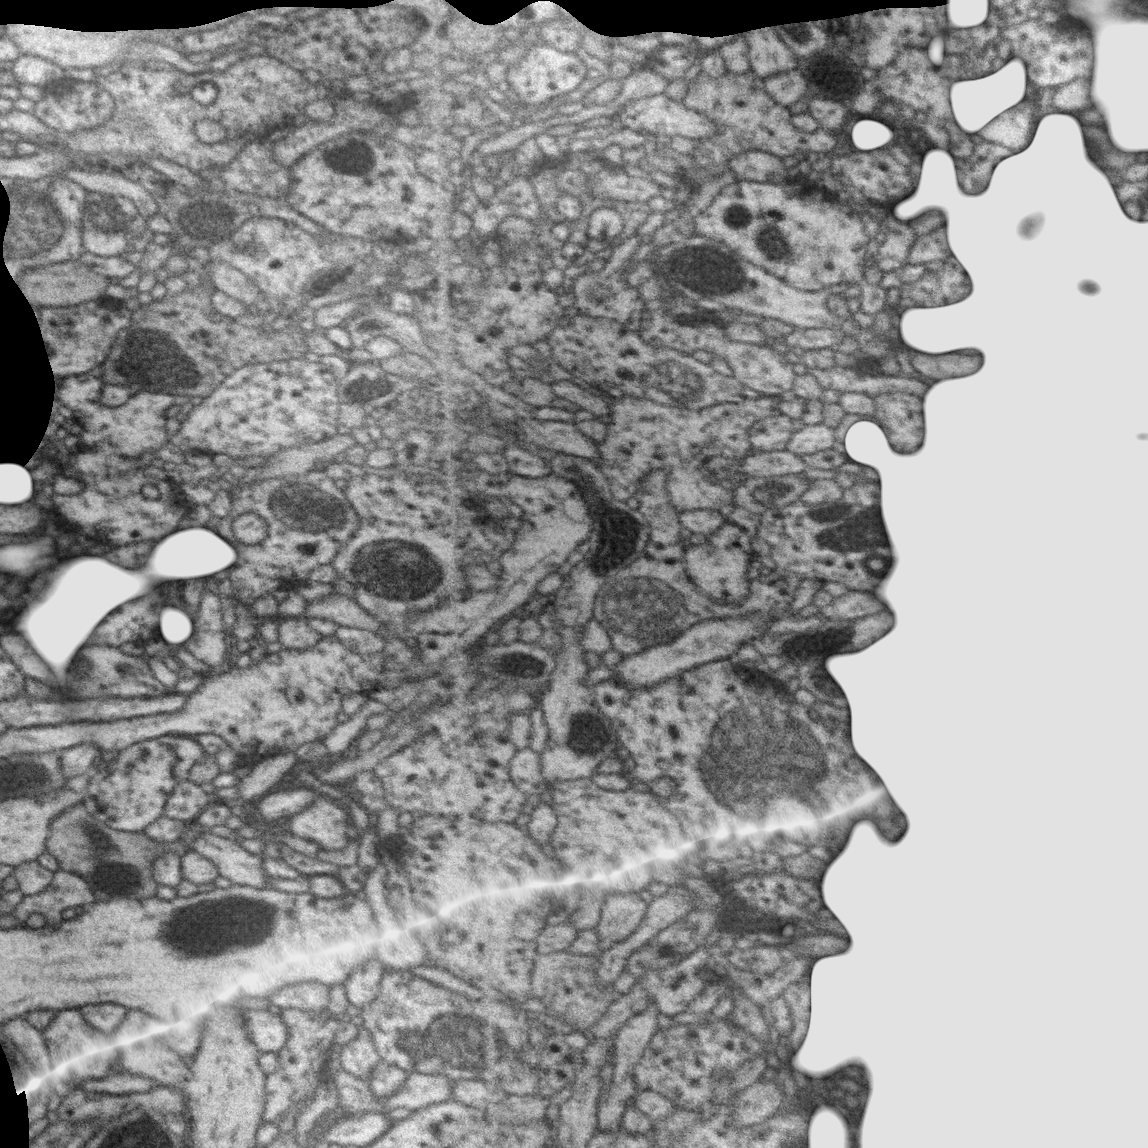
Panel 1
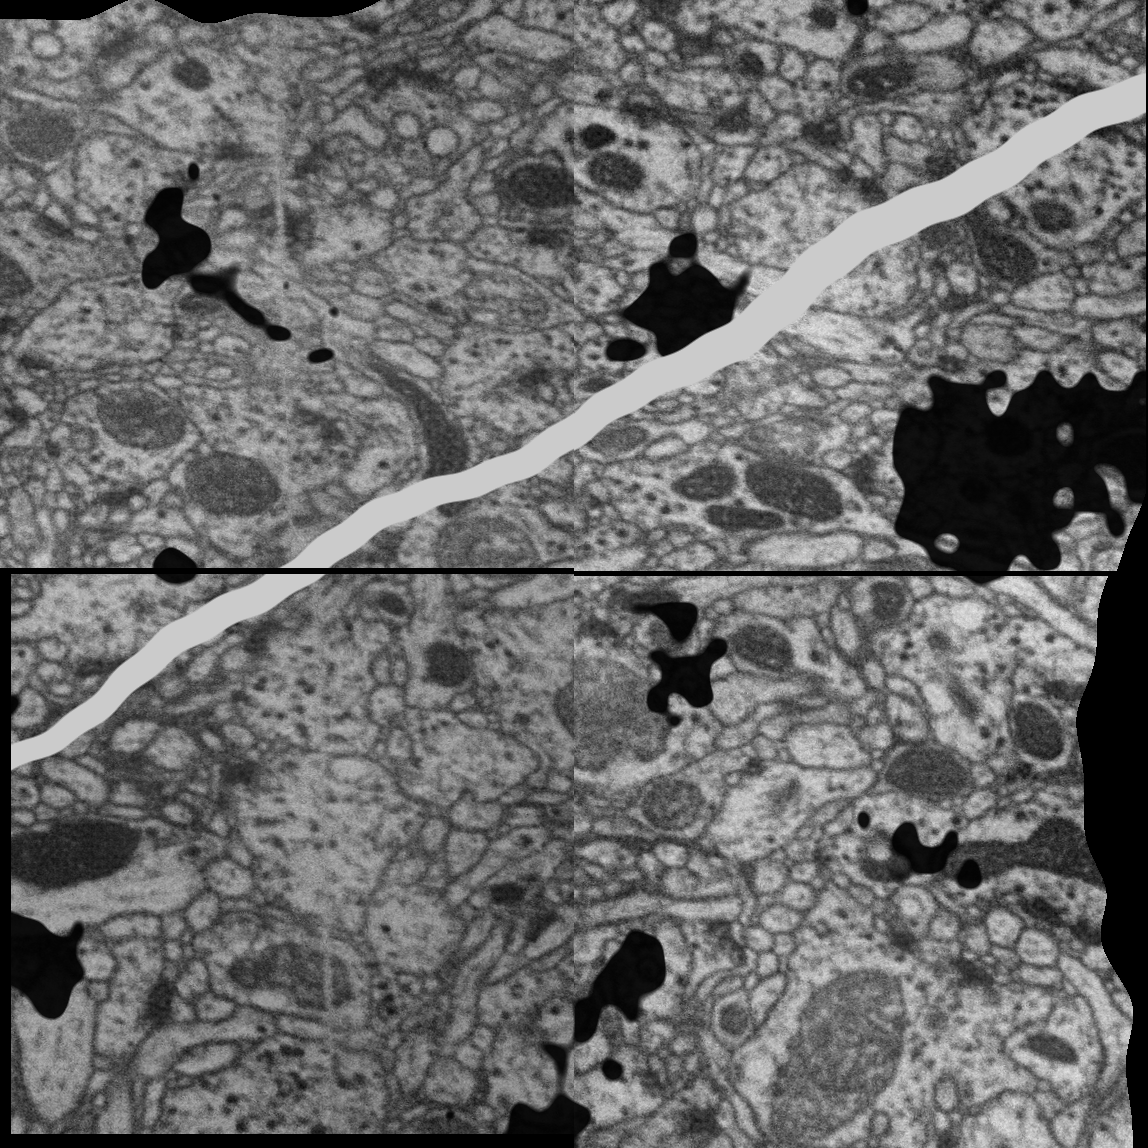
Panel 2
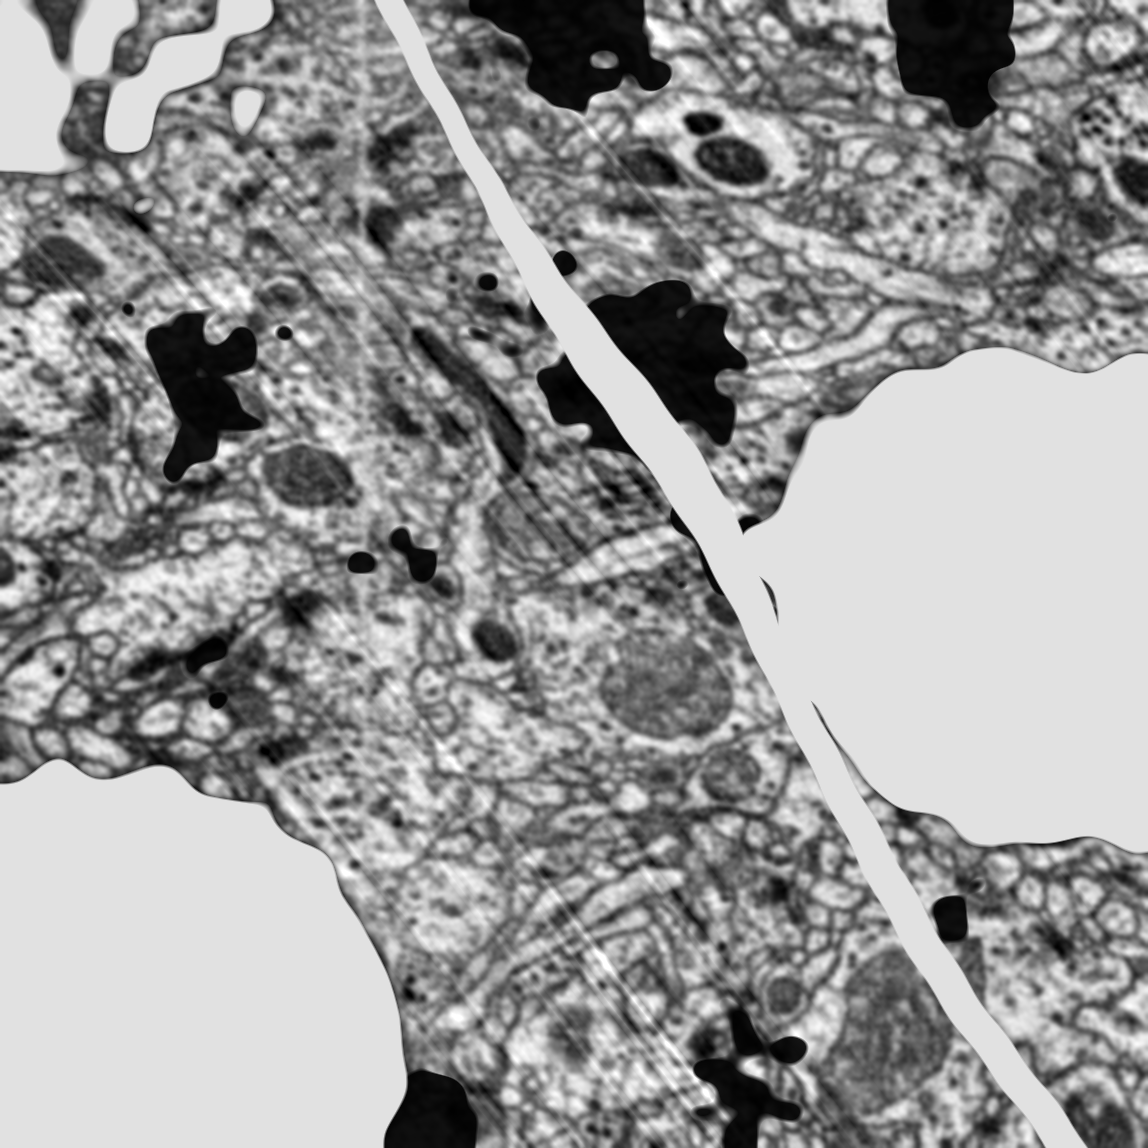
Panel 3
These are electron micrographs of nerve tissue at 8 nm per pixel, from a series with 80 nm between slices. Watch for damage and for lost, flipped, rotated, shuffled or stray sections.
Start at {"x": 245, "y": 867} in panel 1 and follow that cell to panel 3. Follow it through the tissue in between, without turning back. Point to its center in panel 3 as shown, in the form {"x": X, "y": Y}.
{"x": 89, "y": 745}

